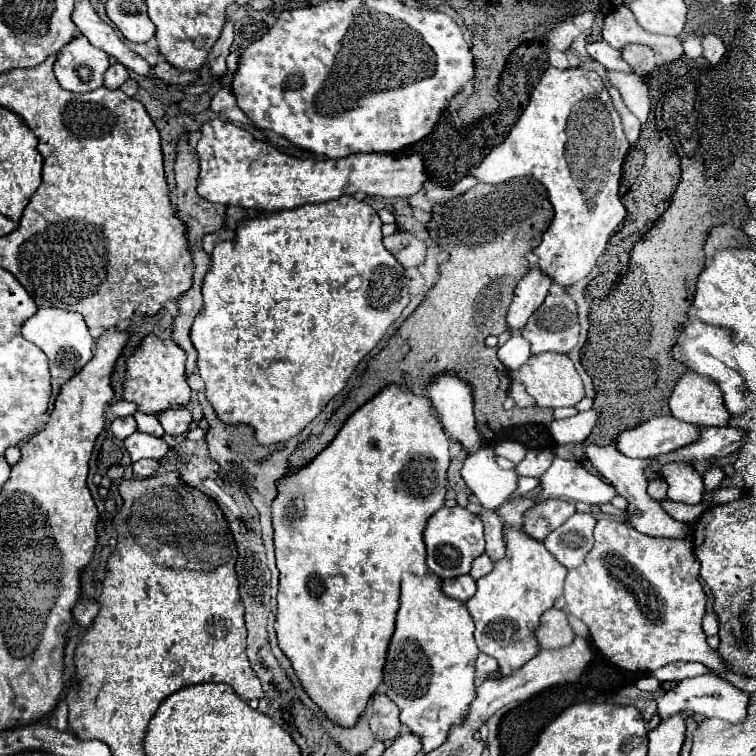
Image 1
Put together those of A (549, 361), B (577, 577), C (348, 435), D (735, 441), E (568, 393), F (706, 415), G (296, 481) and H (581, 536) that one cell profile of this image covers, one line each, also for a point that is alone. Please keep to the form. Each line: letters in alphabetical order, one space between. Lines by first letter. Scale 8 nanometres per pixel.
A E
B
C G
D
F
H

